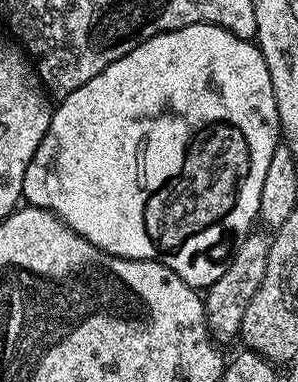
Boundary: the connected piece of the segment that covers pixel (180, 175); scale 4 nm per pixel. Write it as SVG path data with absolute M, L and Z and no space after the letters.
M208 22L187 26L174 32L166 32L138 44L134 52L126 52L122 60L114 60L98 76L86 80L82 88L74 88L65 98L59 99L53 109L50 128L46 136L42 136L42 144L38 144L38 152L30 160L30 168L26 168L23 201L29 206L37 206L55 214L65 226L69 226L78 236L82 236L99 250L113 254L119 258L133 258L143 262L160 262L170 268L186 284L197 288L207 288L226 272L232 252L247 234L253 233L260 217L260 201L262 200L262 184L266 180L266 172L270 169L270 156L274 156L276 147L282 142L282 127L276 93L270 84L270 72L266 68L266 60L262 60L262 52L255 41L239 38L223 30L221 26L212 26Z

